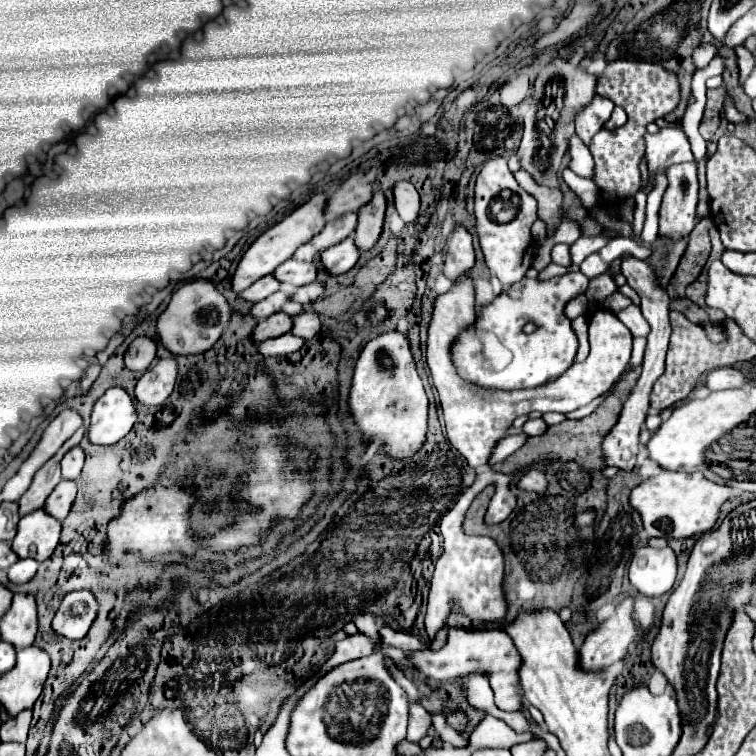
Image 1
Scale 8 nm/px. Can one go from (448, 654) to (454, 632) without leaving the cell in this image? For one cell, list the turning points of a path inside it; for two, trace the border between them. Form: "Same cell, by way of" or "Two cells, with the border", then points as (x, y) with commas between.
Same cell, by way of (454, 643)

